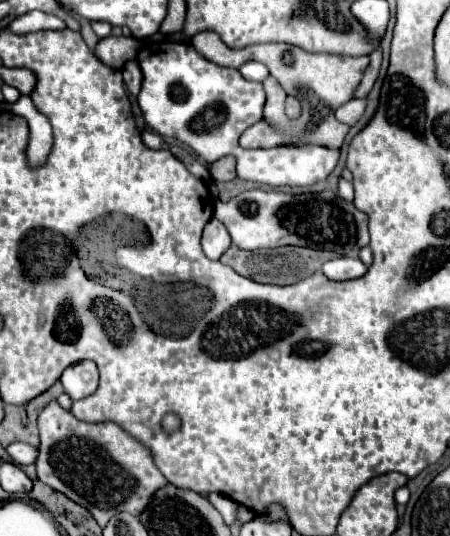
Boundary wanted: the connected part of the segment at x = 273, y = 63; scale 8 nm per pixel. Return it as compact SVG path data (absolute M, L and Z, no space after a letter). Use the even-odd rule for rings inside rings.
M204 31L192 37L192 47L204 55L208 61L218 63L222 67L232 67L238 69L246 61L260 61L268 67L270 75L284 87L288 95L298 95L302 103L302 115L296 119L296 127L290 127L292 135L300 139L302 145L312 143L312 145L324 145L324 147L340 147L346 133L348 125L342 125L336 121L334 111L354 99L354 93L364 77L364 69L368 67L368 57L338 57L338 55L328 55L328 53L308 53L302 51L300 47L294 45L282 45L282 43L268 43L268 45L250 45L244 49L230 49L222 43L222 39L212 33Z

